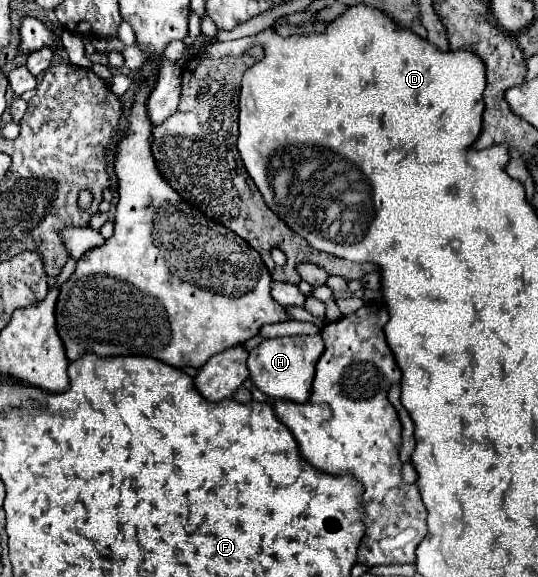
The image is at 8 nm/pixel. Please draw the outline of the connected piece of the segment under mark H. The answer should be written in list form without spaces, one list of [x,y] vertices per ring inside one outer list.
[[[295,335],[265,339],[259,347],[249,353],[247,367],[251,371],[251,381],[259,391],[273,399],[285,399],[295,403],[305,403],[311,399],[311,387],[315,377],[315,363],[323,353],[321,335]]]

